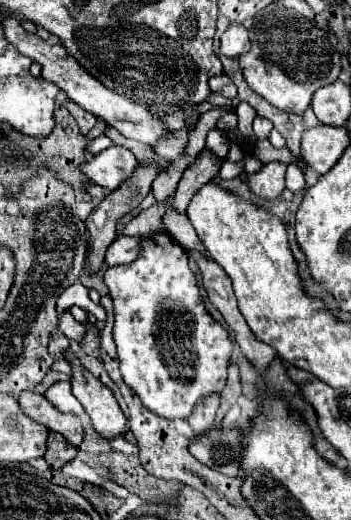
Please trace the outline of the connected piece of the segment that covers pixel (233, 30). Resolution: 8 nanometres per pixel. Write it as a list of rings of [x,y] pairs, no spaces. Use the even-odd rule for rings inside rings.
[[[232,23],[220,37],[220,53],[230,59],[238,59],[246,51],[250,51],[248,31],[242,25]]]

